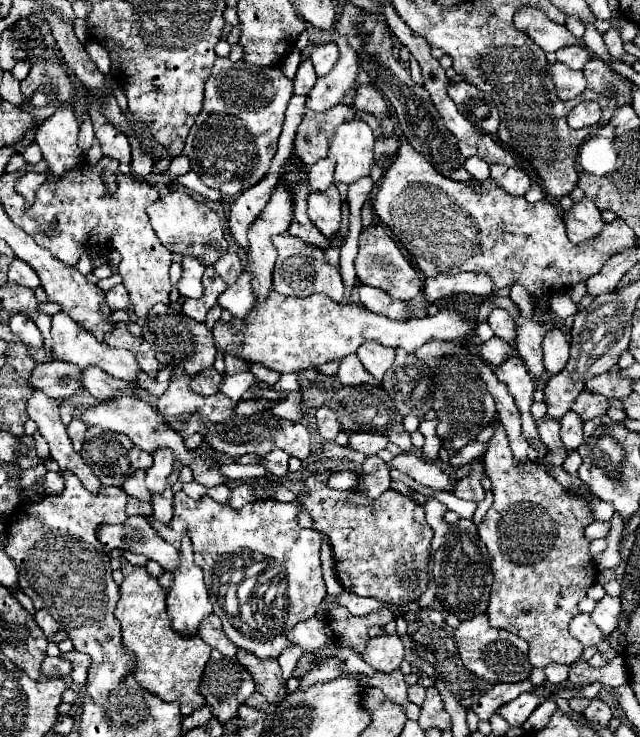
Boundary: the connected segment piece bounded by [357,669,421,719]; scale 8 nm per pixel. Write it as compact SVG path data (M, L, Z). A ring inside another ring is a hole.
M397 669L395 673L391 675L385 675L385 673L375 673L373 677L363 677L363 673L357 673L357 679L359 679L359 685L365 689L365 687L379 687L387 697L389 701L401 705L405 709L405 715L409 719L417 719L419 717L419 707L415 703L409 701L407 697L407 683L403 681L403 673Z

